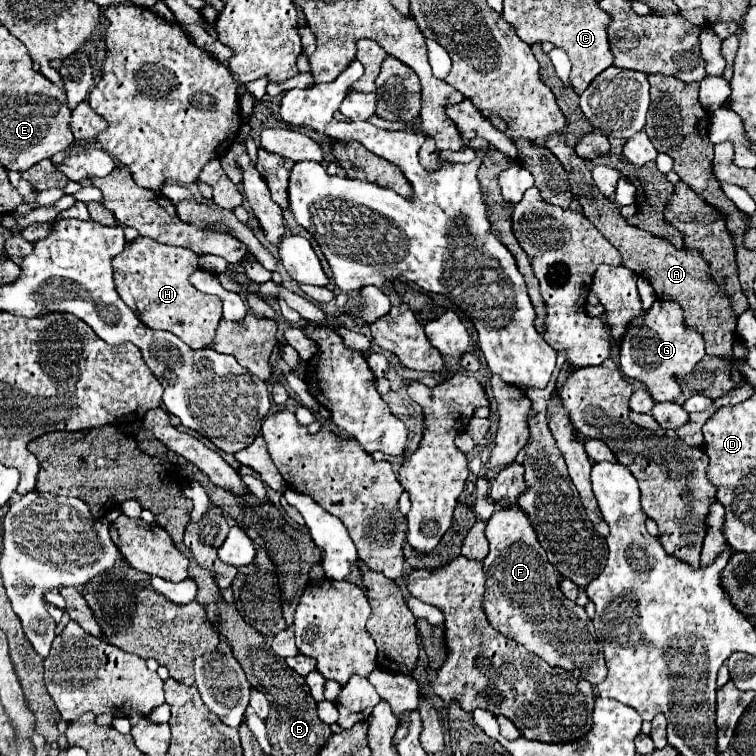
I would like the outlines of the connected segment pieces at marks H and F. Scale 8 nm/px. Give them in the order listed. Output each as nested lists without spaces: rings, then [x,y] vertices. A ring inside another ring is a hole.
[[[139,237],[113,259],[115,285],[121,299],[139,313],[139,319],[151,329],[167,329],[179,335],[189,347],[211,347],[215,327],[223,317],[223,303],[215,295],[191,287],[191,271],[199,269],[199,257],[187,247],[161,245],[149,237]]]
[[[517,505],[495,511],[495,515],[491,515],[491,519],[487,521],[485,535],[489,541],[489,555],[483,561],[485,575],[487,575],[483,609],[487,613],[489,623],[505,637],[521,643],[525,649],[543,657],[549,665],[567,669],[569,673],[589,681],[591,685],[597,685],[599,681],[603,681],[607,677],[607,665],[605,665],[603,647],[595,635],[593,623],[583,607],[579,607],[575,601],[569,601],[563,595],[563,591],[559,591],[559,581],[563,579],[563,575],[557,571],[555,565],[547,563],[547,557],[543,555],[543,549],[537,541],[535,527],[531,525],[529,515]]]

